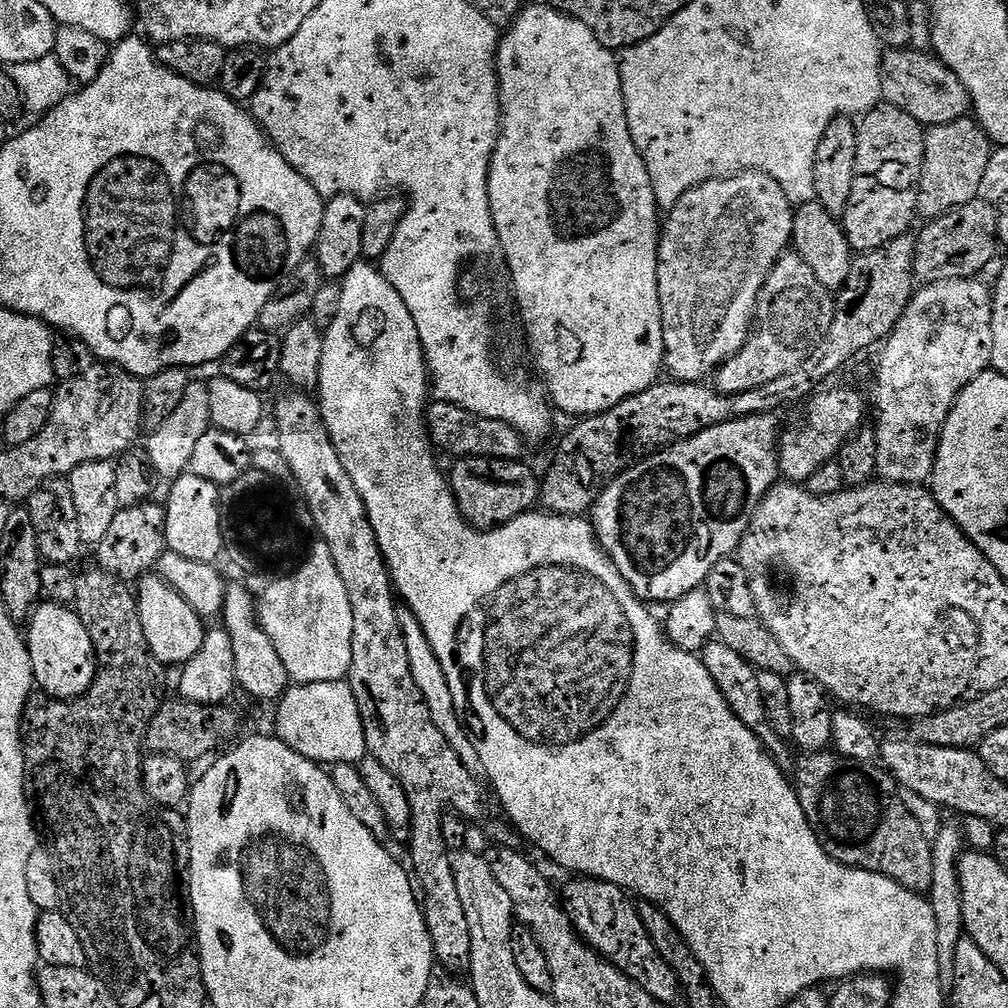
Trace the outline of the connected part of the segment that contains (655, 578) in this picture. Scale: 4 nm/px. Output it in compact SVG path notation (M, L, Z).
M772 414L764 416L746 416L742 420L728 420L713 428L707 428L696 433L695 436L688 436L684 440L677 440L675 444L669 444L636 461L635 464L624 469L618 476L613 476L608 485L600 491L600 496L590 509L590 523L596 529L596 539L600 541L600 547L604 553L618 566L622 578L626 578L632 591L645 602L652 600L665 600L671 602L690 594L696 588L701 587L707 581L710 570L719 560L727 560L737 551L751 520L755 518L755 512L759 504L764 501L765 496L774 485L781 479L780 458L778 445L782 439L781 429L776 429L777 417Z

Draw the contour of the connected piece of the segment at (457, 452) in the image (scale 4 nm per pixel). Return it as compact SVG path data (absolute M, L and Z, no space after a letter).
M442 398L433 399L427 405L426 431L431 443L441 453L443 453L442 451L449 452L452 458L481 456L505 462L520 462L525 459L524 444L526 445L526 440L517 428L501 420L474 414L461 404L451 404Z

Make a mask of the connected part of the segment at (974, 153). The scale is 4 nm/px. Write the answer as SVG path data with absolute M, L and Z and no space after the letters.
M975 119L931 125L924 137L924 161L916 189L916 212L924 215L924 218L935 218L977 199L982 186L982 174L986 174L993 151L992 141Z

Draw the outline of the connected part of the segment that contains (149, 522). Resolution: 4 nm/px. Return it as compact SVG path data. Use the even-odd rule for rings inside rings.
M145 502L132 508L120 508L106 538L95 545L96 560L103 571L125 582L136 582L149 575L159 565L166 551L164 542L164 508L161 505Z

